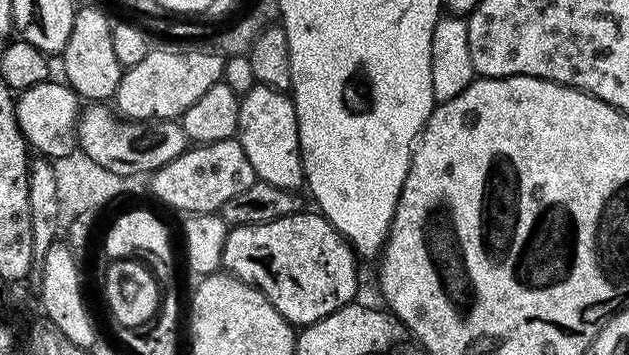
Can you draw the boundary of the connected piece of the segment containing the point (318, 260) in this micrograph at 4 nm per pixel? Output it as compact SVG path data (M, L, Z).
M306 213L289 214L268 224L235 226L227 233L222 253L225 273L232 274L241 282L256 287L270 301L272 308L276 308L276 312L280 312L280 316L287 318L295 328L310 326L316 320L324 320L324 316L332 316L332 312L344 308L359 297L360 259L354 253L354 247L331 222L322 217L321 213Z

